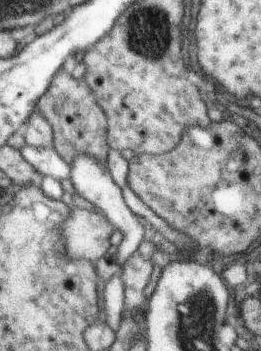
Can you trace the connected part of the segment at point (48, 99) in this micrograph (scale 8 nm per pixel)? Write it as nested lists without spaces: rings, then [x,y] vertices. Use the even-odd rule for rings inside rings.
[[[64,69],[51,80],[46,94],[37,102],[36,110],[53,127],[53,144],[57,154],[71,165],[71,160],[79,154],[89,154],[103,164],[107,163],[110,147],[107,144],[107,118],[99,108],[91,88],[82,79],[75,79]]]

